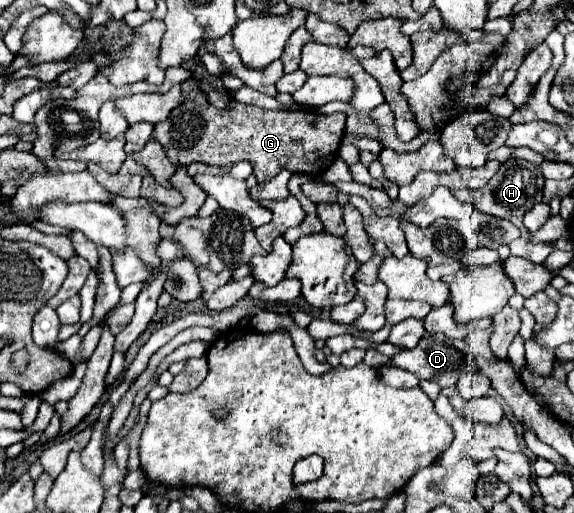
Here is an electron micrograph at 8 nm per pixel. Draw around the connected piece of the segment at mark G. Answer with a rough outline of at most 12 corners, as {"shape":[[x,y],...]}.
{"shape":[[196,80],[152,134],[176,166],[324,174],[342,112],[212,108]]}

